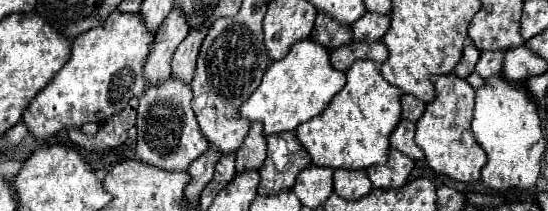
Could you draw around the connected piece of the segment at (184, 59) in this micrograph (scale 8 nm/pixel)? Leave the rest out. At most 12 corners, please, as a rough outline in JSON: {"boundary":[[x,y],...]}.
{"boundary":[[191,30],[171,60],[171,76],[189,84],[207,30]]}

